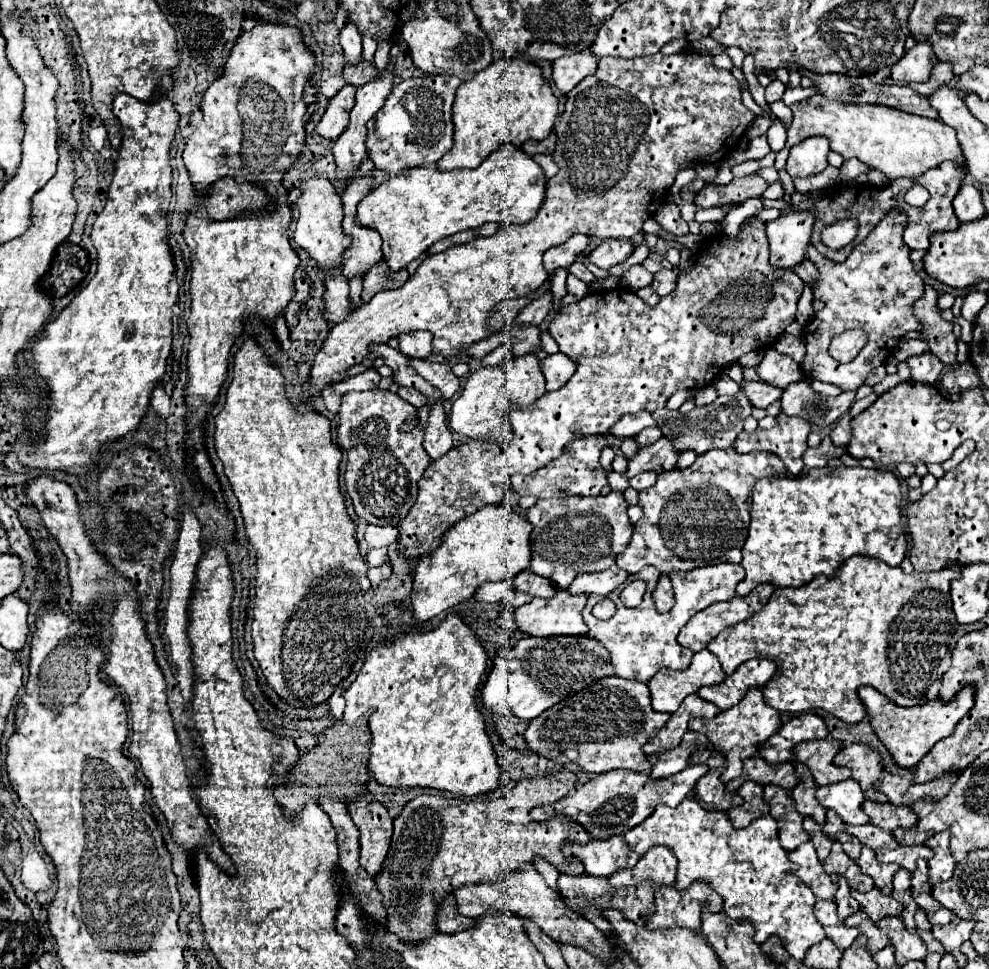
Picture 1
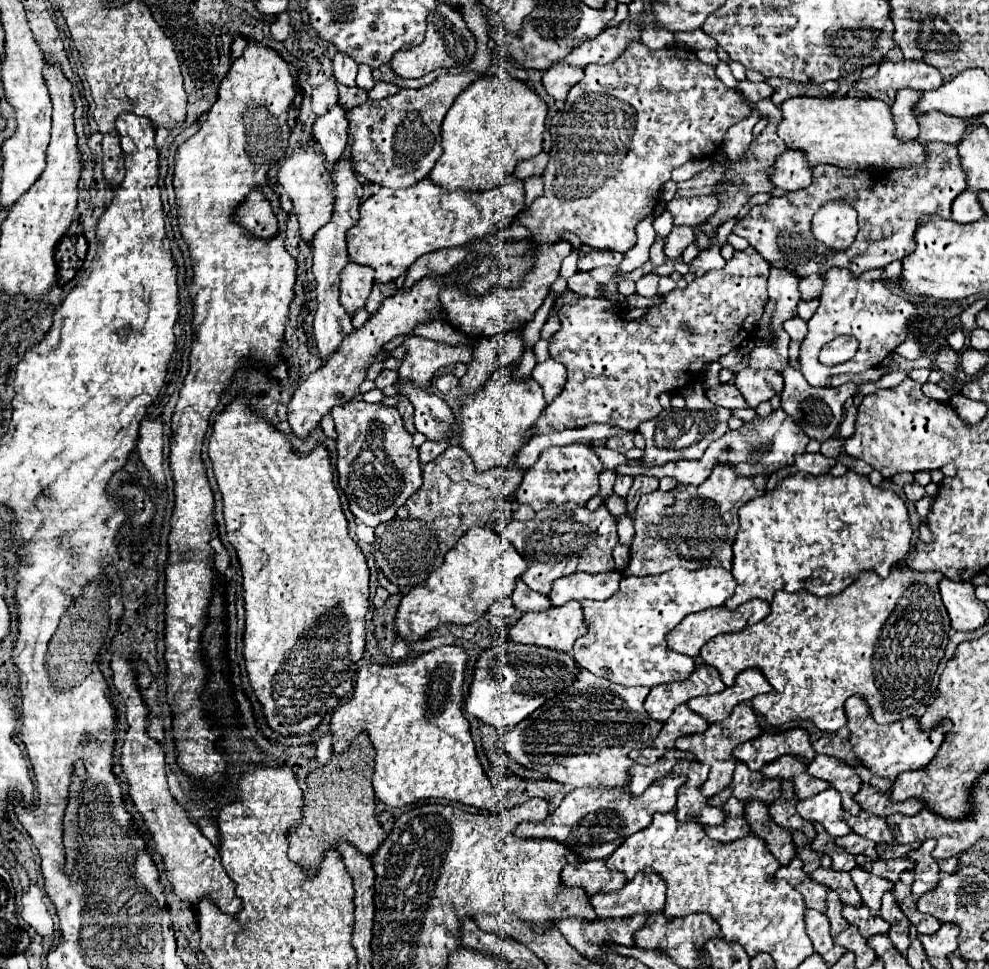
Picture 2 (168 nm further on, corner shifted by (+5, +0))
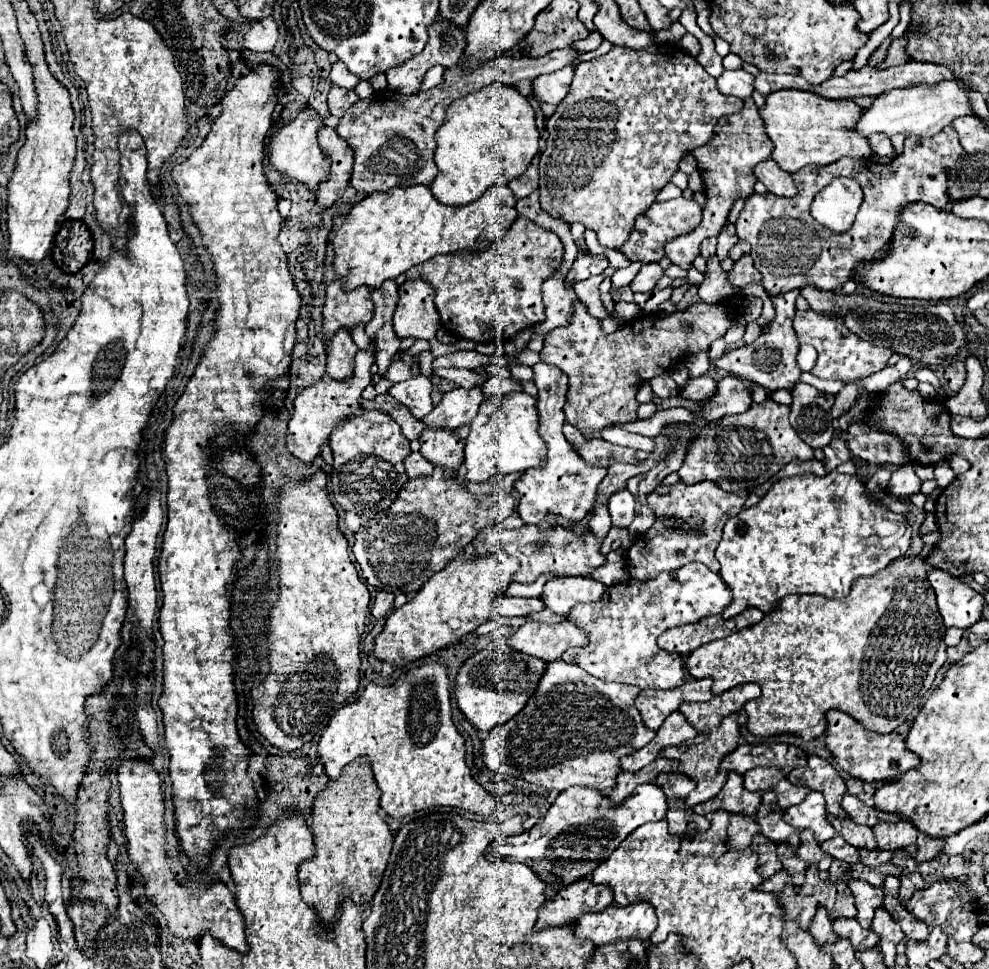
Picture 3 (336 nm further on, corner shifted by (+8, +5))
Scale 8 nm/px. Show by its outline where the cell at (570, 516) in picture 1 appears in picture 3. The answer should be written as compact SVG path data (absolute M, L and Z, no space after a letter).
M544 521L542 525L522 525L520 529L498 529L498 527L486 527L474 541L472 547L476 551L476 557L486 555L488 547L502 547L504 553L508 553L510 557L516 557L520 561L520 569L514 575L514 581L518 583L532 583L536 581L536 577L548 573L548 571L558 571L558 573L566 573L568 577L578 577L578 575L586 575L590 571L594 571L596 567L600 567L606 557L600 553L600 541L592 535L586 533L584 537L578 537L576 533L570 533L564 527L556 527L552 529L552 525L548 521Z

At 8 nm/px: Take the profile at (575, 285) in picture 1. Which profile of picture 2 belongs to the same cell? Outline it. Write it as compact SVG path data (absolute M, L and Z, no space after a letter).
M573 250L573 252L563 260L563 266L561 266L561 278L567 280L567 278L571 278L575 272L577 272L577 254L575 254L575 250Z

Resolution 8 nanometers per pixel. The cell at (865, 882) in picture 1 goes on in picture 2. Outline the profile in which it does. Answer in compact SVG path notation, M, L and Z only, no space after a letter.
M823 854L821 858L821 866L815 870L813 878L825 886L829 886L831 890L835 890L841 896L843 904L851 904L851 906L861 906L861 896L859 890L855 888L849 872L839 872L839 870L831 870L831 858L827 854Z

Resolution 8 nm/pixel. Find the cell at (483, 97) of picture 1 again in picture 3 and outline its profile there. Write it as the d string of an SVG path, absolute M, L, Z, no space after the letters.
M504 83L488 85L480 91L468 93L466 97L452 103L448 109L448 121L436 131L436 155L434 161L440 169L438 177L430 183L432 195L444 205L468 205L484 195L492 185L508 185L512 179L524 175L530 161L538 153L538 127L534 121L534 109L530 101L522 97L514 87Z

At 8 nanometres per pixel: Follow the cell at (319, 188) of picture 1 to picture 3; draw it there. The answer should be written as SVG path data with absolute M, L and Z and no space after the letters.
M304 107L286 127L274 129L272 141L270 141L270 163L280 173L298 179L300 183L304 183L312 191L316 191L320 181L324 181L328 177L328 167L330 167L326 153L318 145L318 131L320 129L322 129L322 117L312 107Z

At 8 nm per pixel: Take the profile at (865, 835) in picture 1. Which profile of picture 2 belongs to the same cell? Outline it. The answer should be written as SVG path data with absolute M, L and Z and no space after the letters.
M855 832L847 834L847 836L841 836L841 838L835 838L835 844L845 848L849 854L867 854L871 860L877 860L879 854L877 854L877 844L871 842L869 838L865 836L859 836Z

